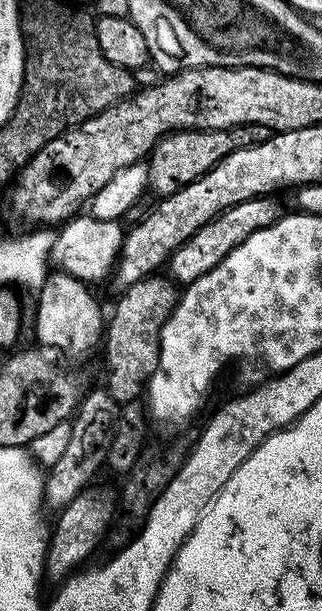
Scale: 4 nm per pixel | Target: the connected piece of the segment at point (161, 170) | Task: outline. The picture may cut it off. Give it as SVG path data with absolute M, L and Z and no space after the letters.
M261 127L230 128L223 131L199 131L186 129L169 133L156 144L147 160L147 183L156 195L169 195L177 192L183 184L190 184L204 172L210 172L227 154L237 148L244 148L268 136L268 129Z

